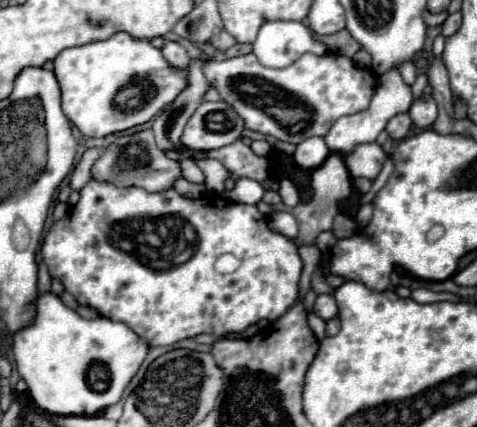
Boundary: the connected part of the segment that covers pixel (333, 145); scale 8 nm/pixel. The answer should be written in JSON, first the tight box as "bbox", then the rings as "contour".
{"bbox":[324,69,412,155],"contour":[[[398,69],[386,71],[386,73],[380,75],[380,85],[378,85],[378,91],[376,91],[376,95],[374,95],[374,99],[370,103],[370,109],[338,119],[334,123],[334,127],[330,129],[330,133],[324,137],[324,141],[326,141],[326,145],[330,147],[332,153],[338,151],[340,155],[350,155],[350,151],[354,151],[354,147],[358,147],[362,143],[374,143],[378,133],[386,127],[386,123],[394,115],[408,111],[410,103],[412,103],[412,91],[402,79],[398,79]]]}

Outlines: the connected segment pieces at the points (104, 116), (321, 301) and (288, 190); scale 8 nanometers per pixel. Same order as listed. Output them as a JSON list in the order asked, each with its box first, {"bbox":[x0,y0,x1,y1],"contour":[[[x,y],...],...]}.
[{"bbox":[54,33,186,137],"contour":[[[128,33],[62,51],[54,59],[54,75],[62,87],[64,115],[86,135],[106,137],[156,117],[186,87],[186,71],[166,63],[150,41],[132,39]]]},{"bbox":[314,295,338,321],"contour":[[[318,295],[316,305],[314,305],[314,313],[324,321],[334,319],[338,315],[338,307],[336,307],[334,297],[332,295]]]},{"bbox":[280,179,298,207],"contour":[[[282,179],[280,181],[280,197],[282,197],[282,203],[286,207],[294,207],[298,203],[298,191],[294,187],[294,183],[290,179]]]}]

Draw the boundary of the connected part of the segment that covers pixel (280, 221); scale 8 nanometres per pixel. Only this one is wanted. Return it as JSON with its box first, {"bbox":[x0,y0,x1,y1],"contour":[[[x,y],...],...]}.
{"bbox":[268,211,298,239],"contour":[[[274,211],[270,217],[268,217],[268,223],[270,223],[270,229],[272,231],[278,231],[282,235],[286,235],[288,239],[296,239],[296,233],[298,233],[298,225],[296,225],[296,219],[286,213],[286,211]]]}

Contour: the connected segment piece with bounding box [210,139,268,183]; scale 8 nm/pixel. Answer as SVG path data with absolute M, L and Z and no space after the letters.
M238 139L238 143L230 143L226 147L210 151L210 157L222 161L224 167L236 177L248 177L258 183L268 177L268 161L264 157L254 155L242 139Z

